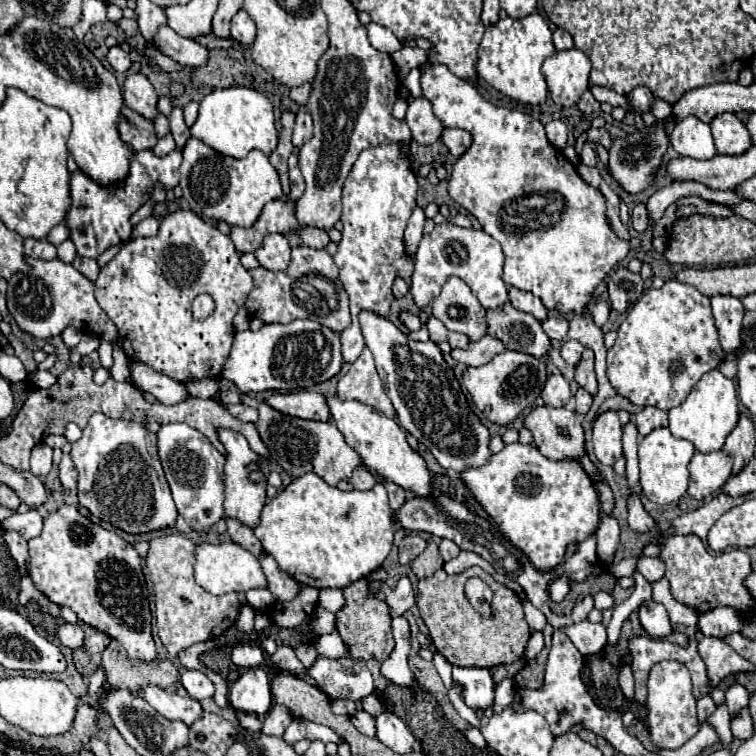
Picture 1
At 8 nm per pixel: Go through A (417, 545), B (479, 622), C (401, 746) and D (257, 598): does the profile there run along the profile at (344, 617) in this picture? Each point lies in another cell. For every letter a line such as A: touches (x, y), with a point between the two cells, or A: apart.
A: apart
B: apart
C: apart
D: apart

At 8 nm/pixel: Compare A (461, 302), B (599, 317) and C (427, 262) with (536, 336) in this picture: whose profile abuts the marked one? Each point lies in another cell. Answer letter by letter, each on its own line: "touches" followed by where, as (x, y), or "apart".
A: touches (486, 321)
B: apart
C: touches (497, 306)

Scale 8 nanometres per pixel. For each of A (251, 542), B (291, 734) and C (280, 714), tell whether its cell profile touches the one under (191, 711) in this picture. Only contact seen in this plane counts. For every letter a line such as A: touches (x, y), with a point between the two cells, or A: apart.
A: apart
B: apart
C: apart

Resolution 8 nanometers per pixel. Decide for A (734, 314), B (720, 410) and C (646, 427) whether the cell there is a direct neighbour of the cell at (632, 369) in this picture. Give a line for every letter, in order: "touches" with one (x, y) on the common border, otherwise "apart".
A: touches (716, 327)
B: touches (692, 388)
C: touches (656, 407)

